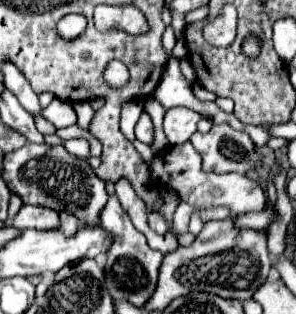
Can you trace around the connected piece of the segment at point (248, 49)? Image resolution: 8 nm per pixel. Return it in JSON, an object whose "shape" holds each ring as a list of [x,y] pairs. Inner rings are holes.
{"shape":[[[247,36],[247,38],[243,40],[241,52],[243,52],[247,58],[257,58],[257,56],[259,56],[259,50],[261,50],[261,46],[259,46],[259,38],[257,38],[257,36]]]}

